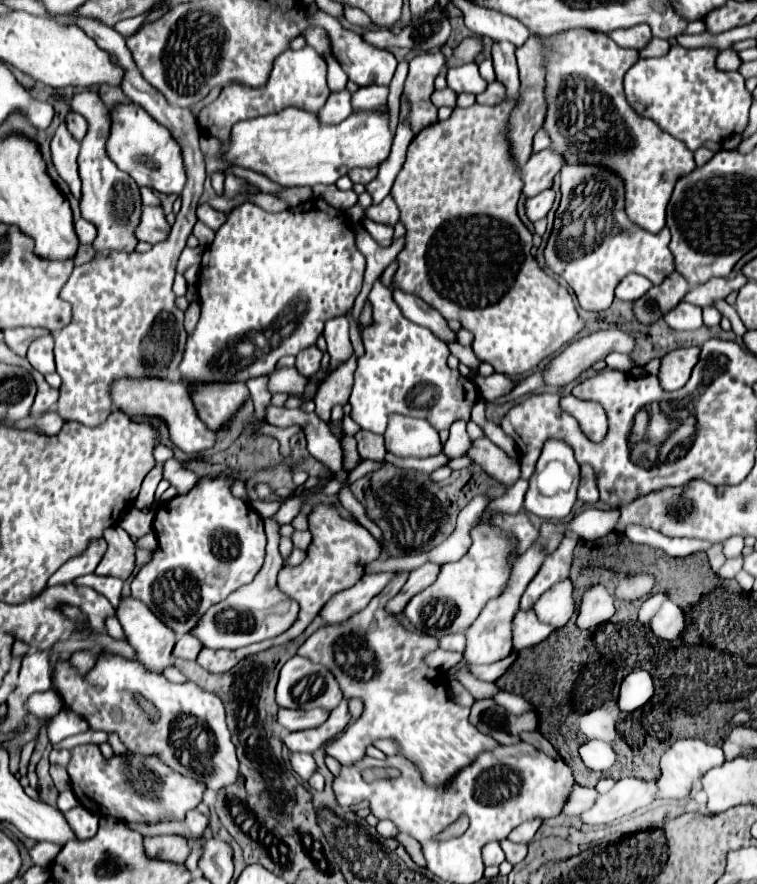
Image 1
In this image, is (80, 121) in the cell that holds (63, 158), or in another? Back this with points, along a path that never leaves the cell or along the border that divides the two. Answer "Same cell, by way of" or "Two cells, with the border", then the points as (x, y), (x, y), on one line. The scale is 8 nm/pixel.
Two cells, with the border (65, 119), (67, 122), (68, 130), (71, 131), (72, 136), (75, 136), (77, 141), (81, 141)

